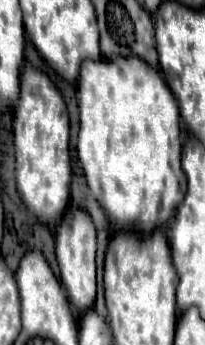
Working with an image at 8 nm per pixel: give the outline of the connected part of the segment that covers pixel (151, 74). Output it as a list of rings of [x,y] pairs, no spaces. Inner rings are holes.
[[[137,56],[85,60],[77,98],[81,116],[79,162],[109,220],[137,232],[165,228],[185,198],[185,174],[181,170],[179,108],[161,74]]]

